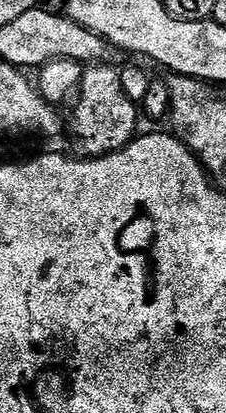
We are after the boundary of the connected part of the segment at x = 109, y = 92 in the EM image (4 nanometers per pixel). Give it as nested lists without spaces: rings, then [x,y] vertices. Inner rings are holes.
[[[111,63],[88,64],[83,70],[83,78],[79,80],[78,97],[71,121],[69,117],[69,133],[71,129],[71,141],[76,149],[74,152],[80,158],[104,157],[126,149],[135,140],[140,132],[141,109],[136,101],[125,95],[116,66],[111,66]]]

